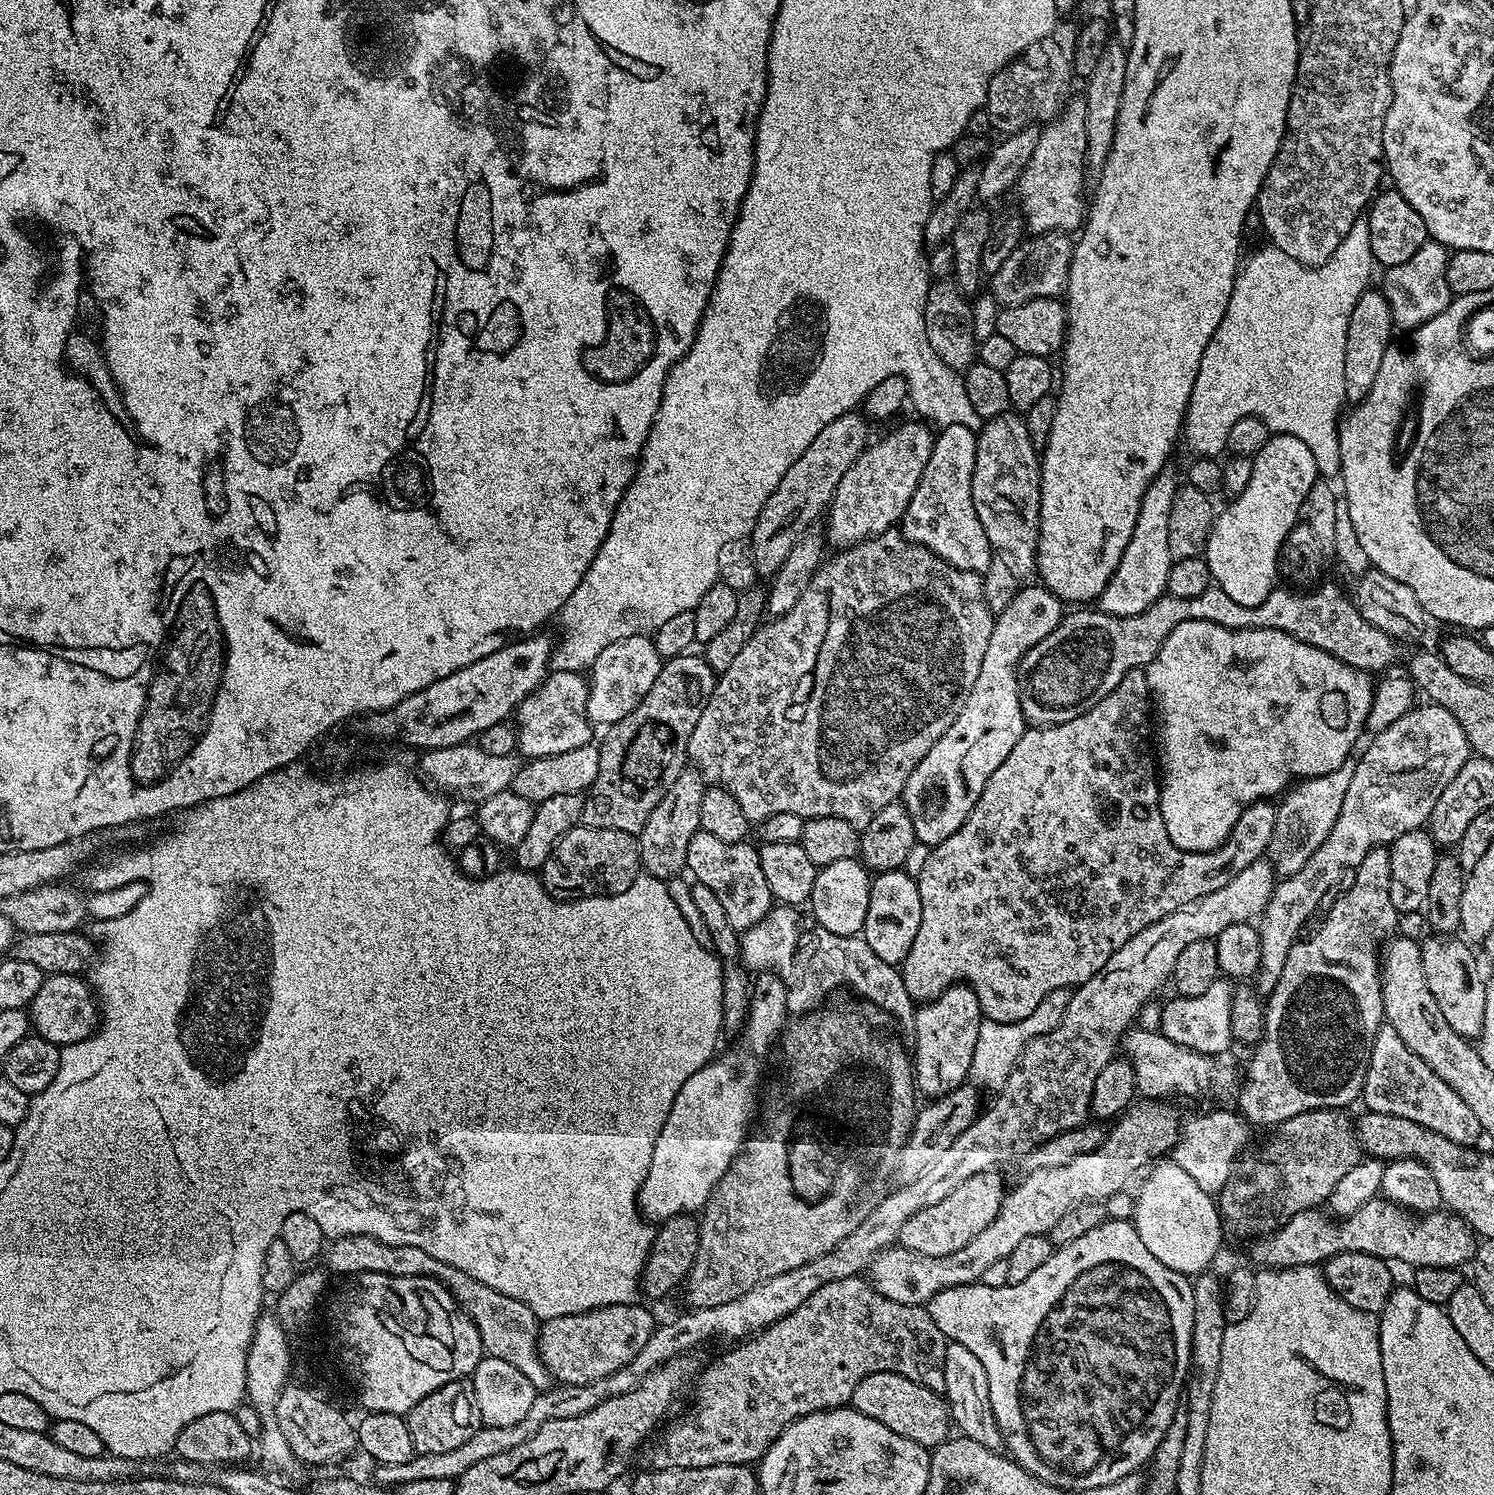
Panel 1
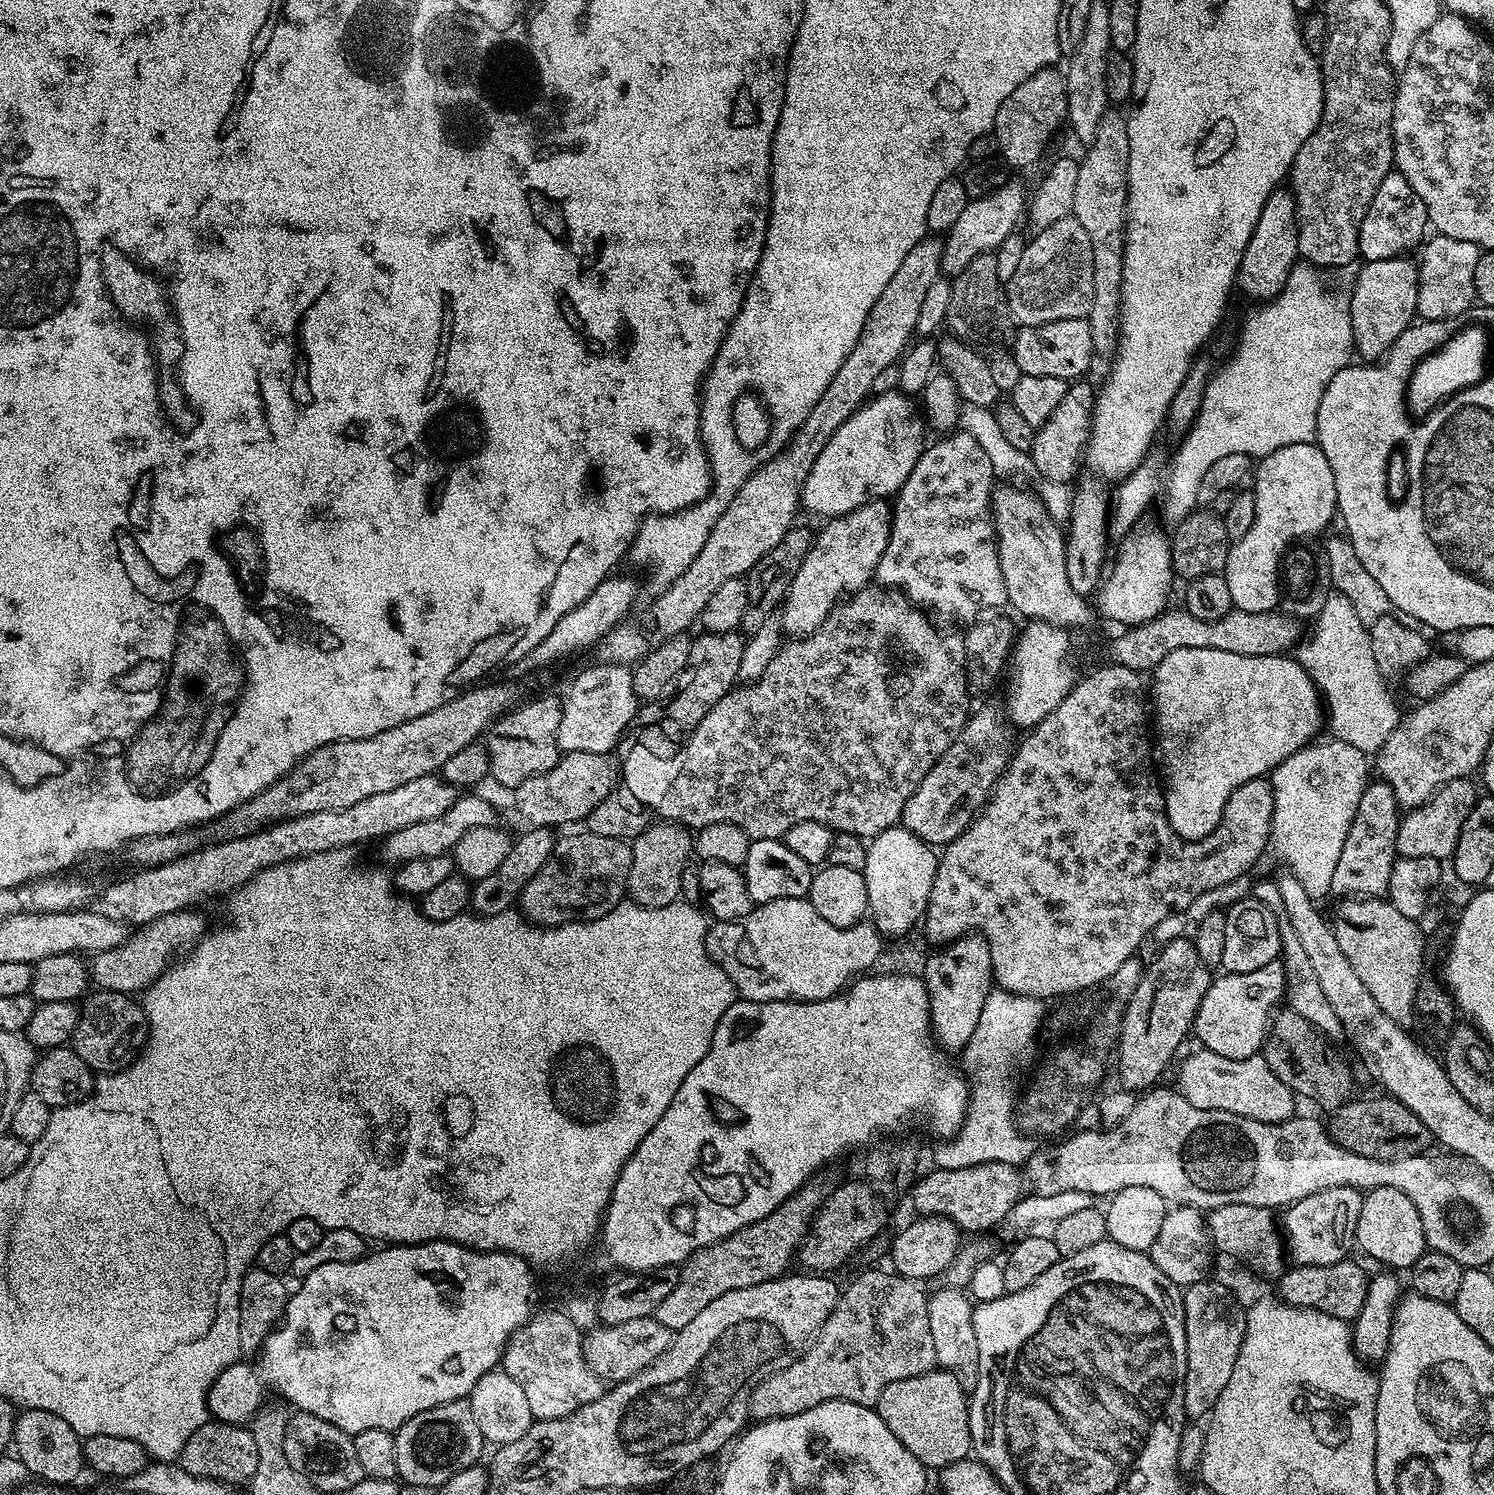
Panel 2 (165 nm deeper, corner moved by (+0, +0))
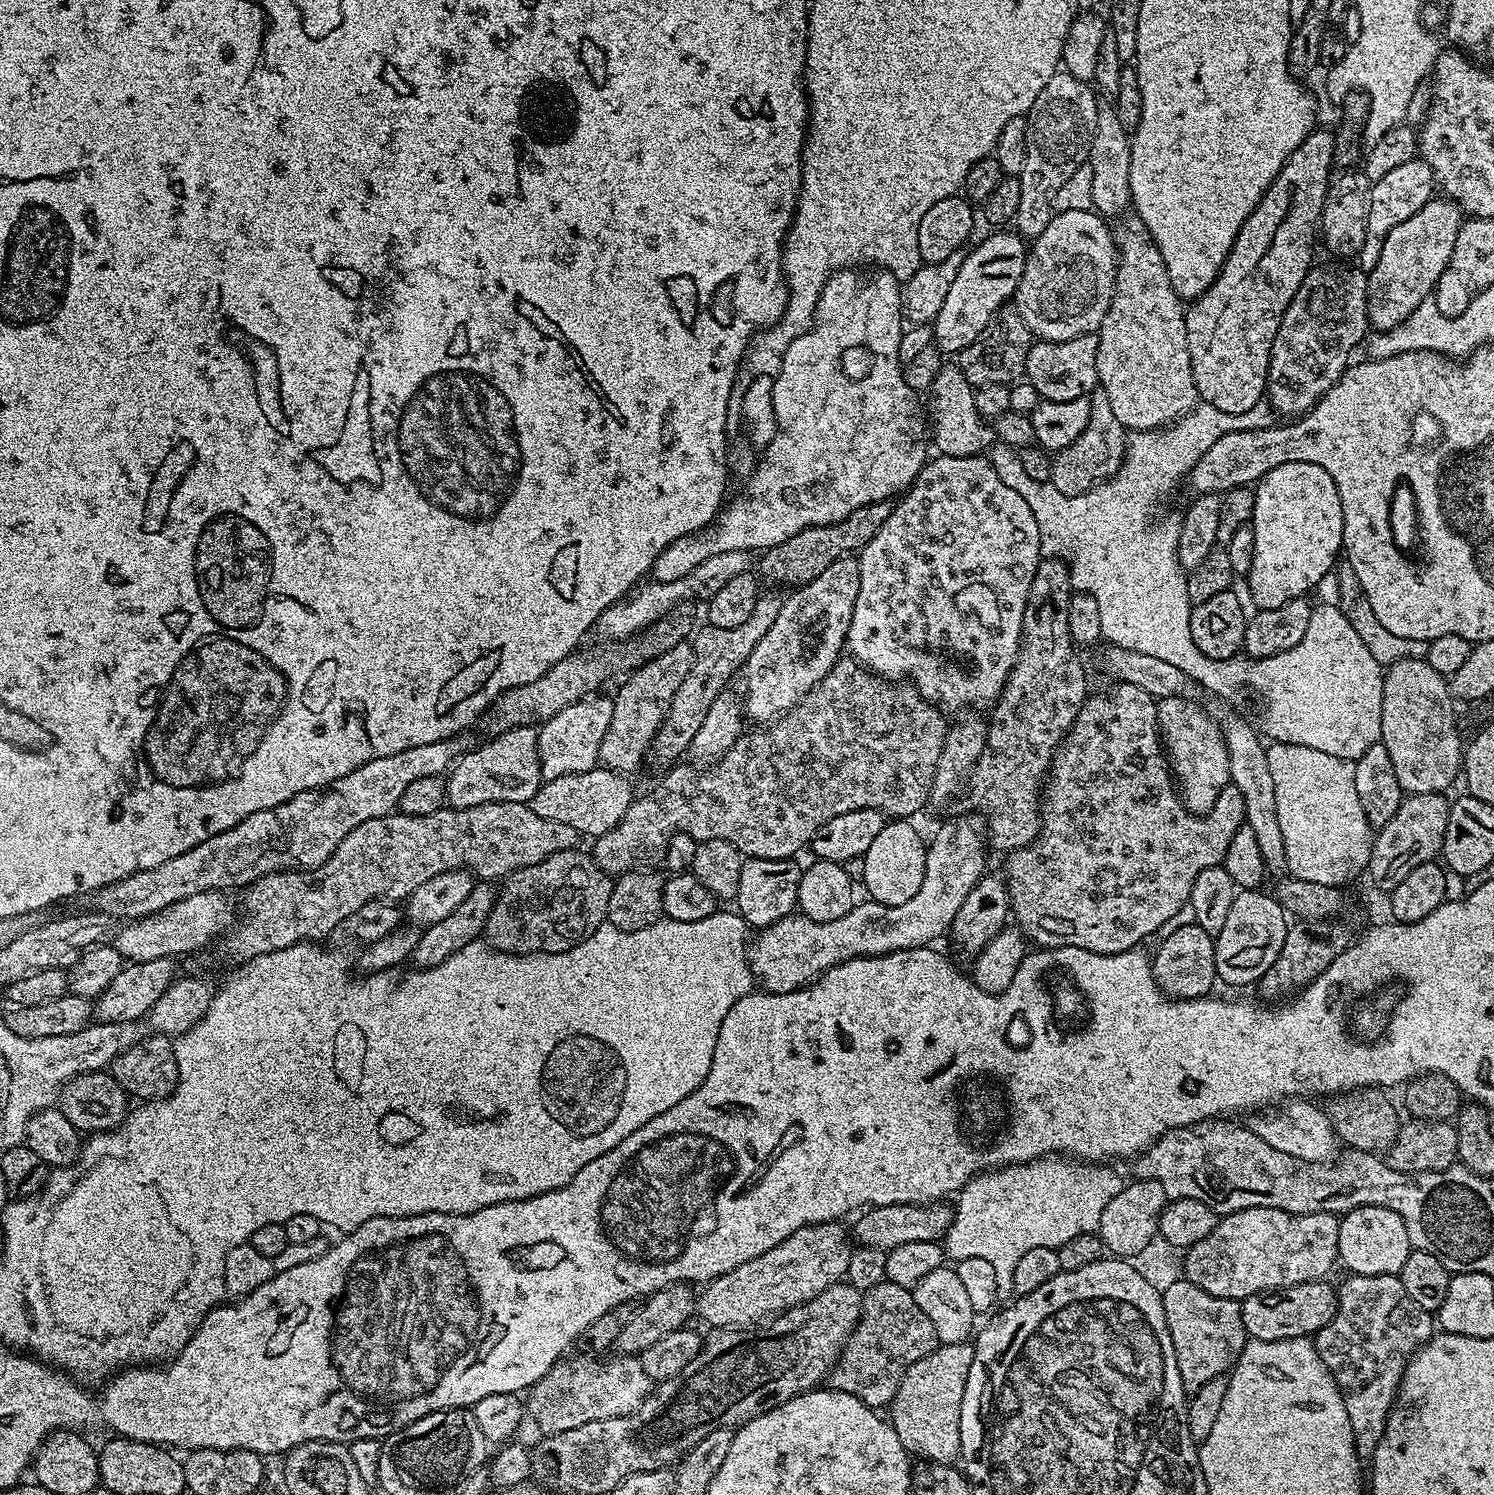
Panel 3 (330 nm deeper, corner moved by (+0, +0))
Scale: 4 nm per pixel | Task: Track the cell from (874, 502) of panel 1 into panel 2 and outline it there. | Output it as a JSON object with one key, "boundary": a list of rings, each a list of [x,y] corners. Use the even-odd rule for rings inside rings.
{"boundary":[[[883,499],[869,500],[846,514],[831,517],[825,524],[828,525],[820,533],[815,533],[806,562],[794,574],[794,582],[779,613],[783,631],[787,635],[789,632],[792,638],[814,634],[845,597],[873,583],[886,542],[890,542],[892,510]]]}

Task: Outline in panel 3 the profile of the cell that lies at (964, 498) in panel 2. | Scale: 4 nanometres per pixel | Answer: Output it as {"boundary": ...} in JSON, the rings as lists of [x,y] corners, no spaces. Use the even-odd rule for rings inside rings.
{"boundary":[[[937,455],[929,459],[924,469],[916,475],[916,481],[895,501],[890,518],[866,547],[858,553],[860,561],[860,581],[858,582],[858,598],[854,602],[854,614],[850,618],[850,630],[846,641],[846,652],[857,665],[869,672],[883,676],[889,682],[911,682],[921,696],[937,705],[965,704],[968,710],[984,710],[995,705],[1006,686],[1008,676],[1016,665],[1016,656],[1020,653],[1020,635],[1022,634],[1022,618],[1026,614],[1026,598],[1030,594],[1030,582],[1034,582],[1036,568],[1040,565],[1040,531],[1038,522],[1034,522],[1034,514],[1030,506],[1026,506],[1026,498],[1022,494],[1010,490],[1002,478],[998,478],[998,470],[994,470],[991,459],[987,455],[970,457],[948,457]]]}

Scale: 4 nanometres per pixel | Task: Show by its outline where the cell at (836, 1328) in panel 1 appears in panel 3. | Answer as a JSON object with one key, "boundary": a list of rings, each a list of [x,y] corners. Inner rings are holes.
{"boundary":[[[884,1279],[878,1286],[867,1289],[864,1292],[862,1302],[863,1314],[856,1324],[856,1329],[852,1331],[844,1348],[840,1351],[840,1357],[836,1360],[836,1365],[830,1373],[830,1384],[835,1391],[845,1392],[854,1398],[858,1398],[868,1408],[884,1410],[889,1407],[898,1394],[898,1386],[902,1386],[902,1378],[906,1378],[906,1370],[918,1362],[918,1358],[926,1358],[940,1344],[938,1334],[934,1334],[934,1326],[930,1323],[930,1318],[922,1314],[918,1307],[918,1302],[914,1302],[911,1288],[903,1288],[888,1279]]]}

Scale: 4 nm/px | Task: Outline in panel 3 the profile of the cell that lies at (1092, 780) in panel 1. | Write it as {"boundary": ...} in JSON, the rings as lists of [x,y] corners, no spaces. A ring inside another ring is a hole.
{"boundary":[[[1123,682],[1117,683],[1109,692],[1101,696],[1089,695],[1088,701],[1082,706],[1074,726],[1068,731],[1063,744],[1056,750],[1056,757],[1052,760],[1050,775],[1046,780],[1046,787],[1042,792],[1042,823],[1040,832],[1035,840],[1024,848],[1018,848],[1007,853],[1008,872],[1006,871],[1006,883],[1008,897],[1012,903],[1011,915],[1021,932],[1029,941],[1033,940],[1036,948],[1061,948],[1062,946],[1078,946],[1078,950],[1090,950],[1094,954],[1118,954],[1119,952],[1131,952],[1143,942],[1147,936],[1155,937],[1164,922],[1169,921],[1188,903],[1190,894],[1194,890],[1194,878],[1202,870],[1219,868],[1226,858],[1226,850],[1234,834],[1245,824],[1246,802],[1242,796],[1242,790],[1238,786],[1228,783],[1218,794],[1218,802],[1204,816],[1195,816],[1187,808],[1180,794],[1174,777],[1170,771],[1170,765],[1166,759],[1165,749],[1160,738],[1160,723],[1158,722],[1158,710],[1156,709],[1157,697],[1146,694],[1146,690],[1138,690],[1138,686],[1130,686]]]}

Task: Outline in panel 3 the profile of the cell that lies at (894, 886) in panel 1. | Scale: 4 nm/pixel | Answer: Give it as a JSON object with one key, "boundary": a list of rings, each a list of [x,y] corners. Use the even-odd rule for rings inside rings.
{"boundary":[[[892,820],[874,838],[873,845],[864,855],[863,887],[873,901],[884,904],[900,904],[910,900],[921,888],[925,870],[927,845],[908,820]]]}

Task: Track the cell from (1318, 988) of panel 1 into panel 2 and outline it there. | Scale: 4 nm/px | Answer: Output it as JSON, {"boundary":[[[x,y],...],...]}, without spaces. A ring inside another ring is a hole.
{"boundary":[[[1373,779],[1364,789],[1357,813],[1350,824],[1349,833],[1343,843],[1342,854],[1335,867],[1331,895],[1336,898],[1357,896],[1387,897],[1390,886],[1390,870],[1398,859],[1396,839],[1402,819],[1399,802],[1394,798],[1394,790],[1384,780]]]}

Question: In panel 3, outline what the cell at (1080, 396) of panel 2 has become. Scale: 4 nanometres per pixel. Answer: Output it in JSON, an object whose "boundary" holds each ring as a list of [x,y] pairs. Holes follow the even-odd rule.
{"boundary":[[[1095,391],[1090,397],[1090,422],[1086,422],[1086,430],[1070,442],[1062,451],[1052,456],[1051,484],[1058,494],[1077,496],[1093,491],[1097,486],[1112,476],[1124,464],[1124,452],[1128,449],[1129,429],[1118,422],[1114,409],[1110,407],[1110,398],[1102,391]]]}

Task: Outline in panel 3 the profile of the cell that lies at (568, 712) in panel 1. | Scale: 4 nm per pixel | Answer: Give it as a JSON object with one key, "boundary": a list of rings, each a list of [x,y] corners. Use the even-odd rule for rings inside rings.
{"boundary":[[[511,728],[496,734],[481,748],[465,751],[452,765],[446,776],[448,786],[447,807],[469,808],[498,802],[528,804],[542,783],[538,758],[537,729]]]}

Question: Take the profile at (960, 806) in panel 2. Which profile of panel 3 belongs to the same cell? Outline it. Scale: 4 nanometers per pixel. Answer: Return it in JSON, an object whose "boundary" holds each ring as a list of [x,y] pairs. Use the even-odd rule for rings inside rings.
{"boundary":[[[1060,558],[1041,559],[1036,568],[1034,582],[1030,582],[1030,594],[1026,598],[1026,614],[1022,618],[1020,653],[1016,656],[1016,665],[1008,676],[1000,699],[991,709],[993,712],[988,720],[988,744],[972,769],[970,783],[966,788],[969,806],[988,815],[988,828],[992,831],[991,843],[996,843],[1003,850],[1024,848],[1039,834],[1042,823],[1042,789],[1052,767],[1052,760],[1090,695],[1088,676],[1084,673],[1083,662],[1076,657],[1078,648],[1072,643],[1068,625],[1073,593],[1070,572],[1068,565]]]}

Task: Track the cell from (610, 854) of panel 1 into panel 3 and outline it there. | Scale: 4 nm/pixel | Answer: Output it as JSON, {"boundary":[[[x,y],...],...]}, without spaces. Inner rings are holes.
{"boundary":[[[574,847],[550,854],[534,866],[513,872],[499,885],[494,910],[490,910],[490,918],[484,927],[483,939],[488,947],[515,956],[525,956],[531,952],[561,952],[578,946],[578,942],[594,934],[594,930],[607,921],[613,877],[603,872],[587,851],[580,851],[579,847]]]}

